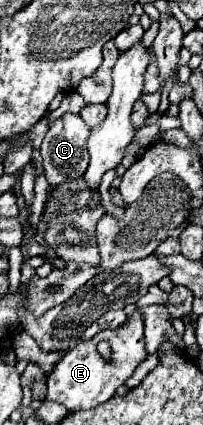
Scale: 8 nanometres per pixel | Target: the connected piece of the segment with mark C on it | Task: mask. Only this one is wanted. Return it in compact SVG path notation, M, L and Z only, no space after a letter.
M64 114L50 124L50 128L44 136L44 142L40 146L42 166L44 166L44 174L46 174L46 180L50 182L50 186L58 186L70 178L80 178L86 172L88 136L90 136L90 128L84 124L80 114Z

